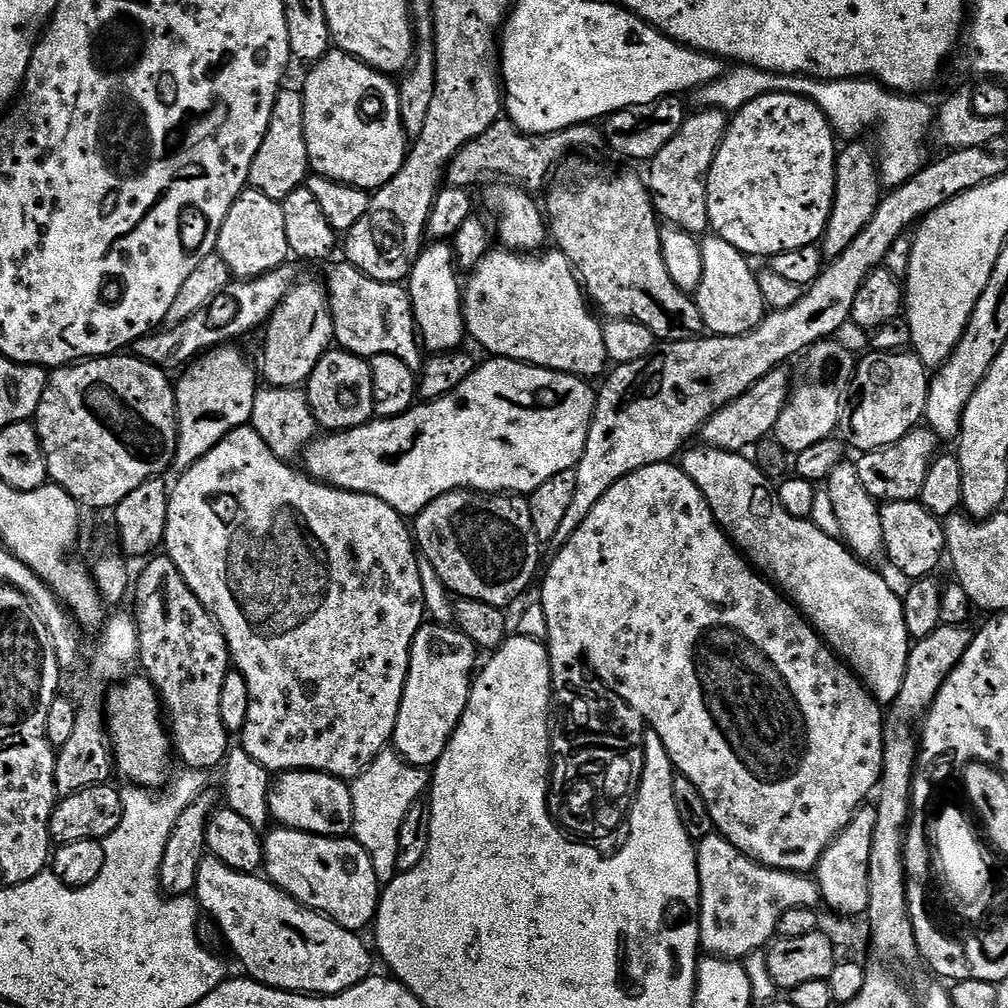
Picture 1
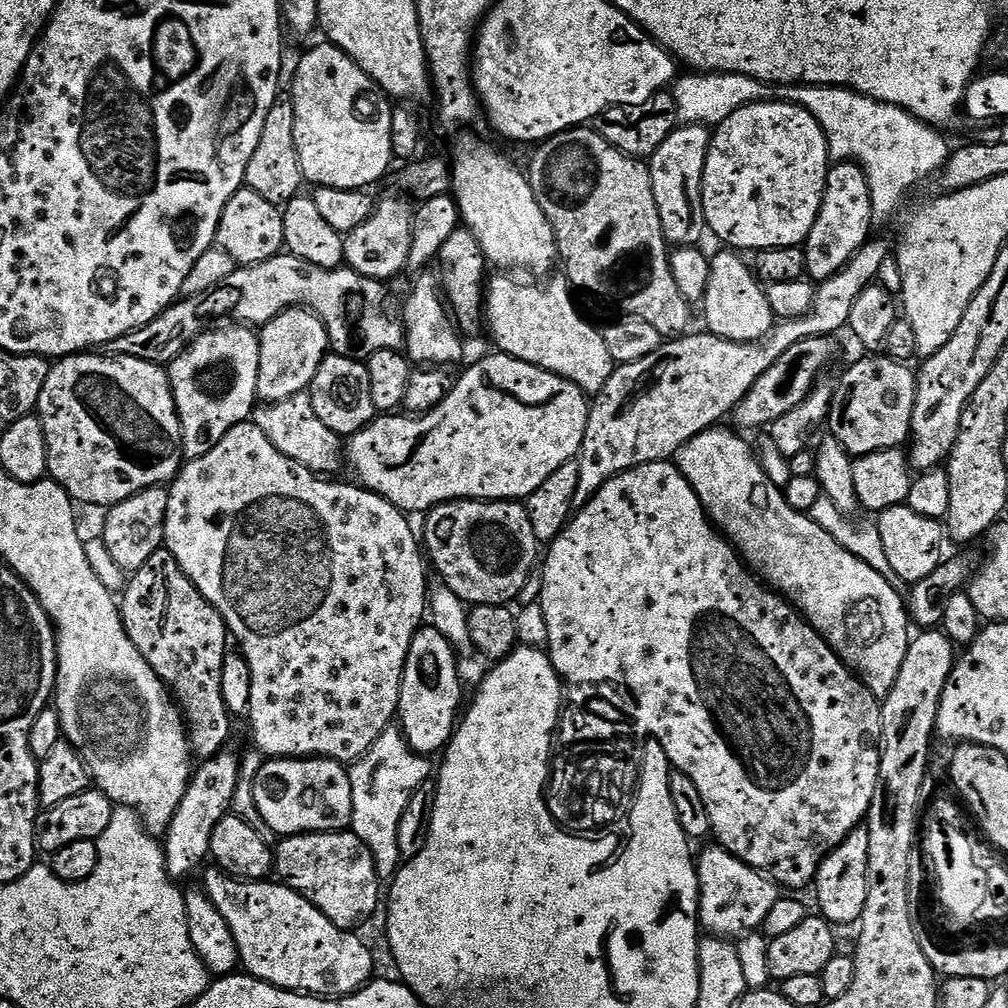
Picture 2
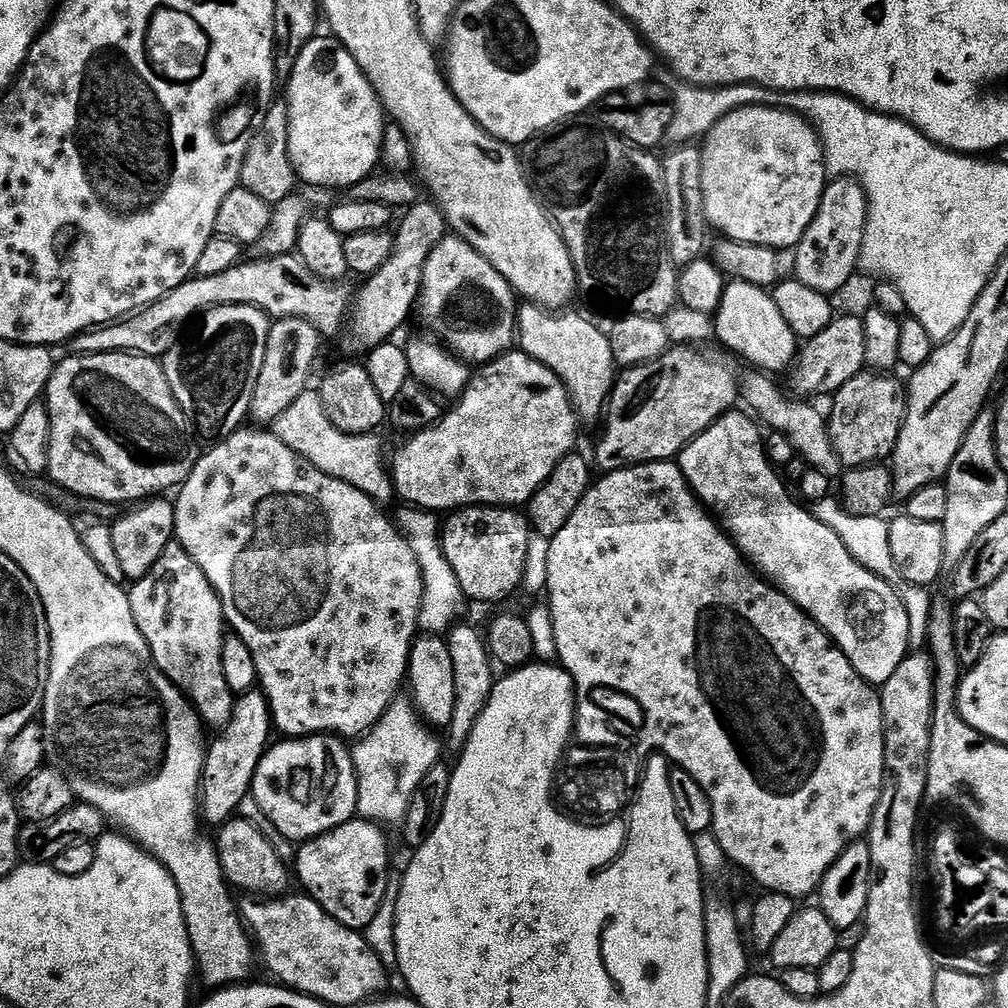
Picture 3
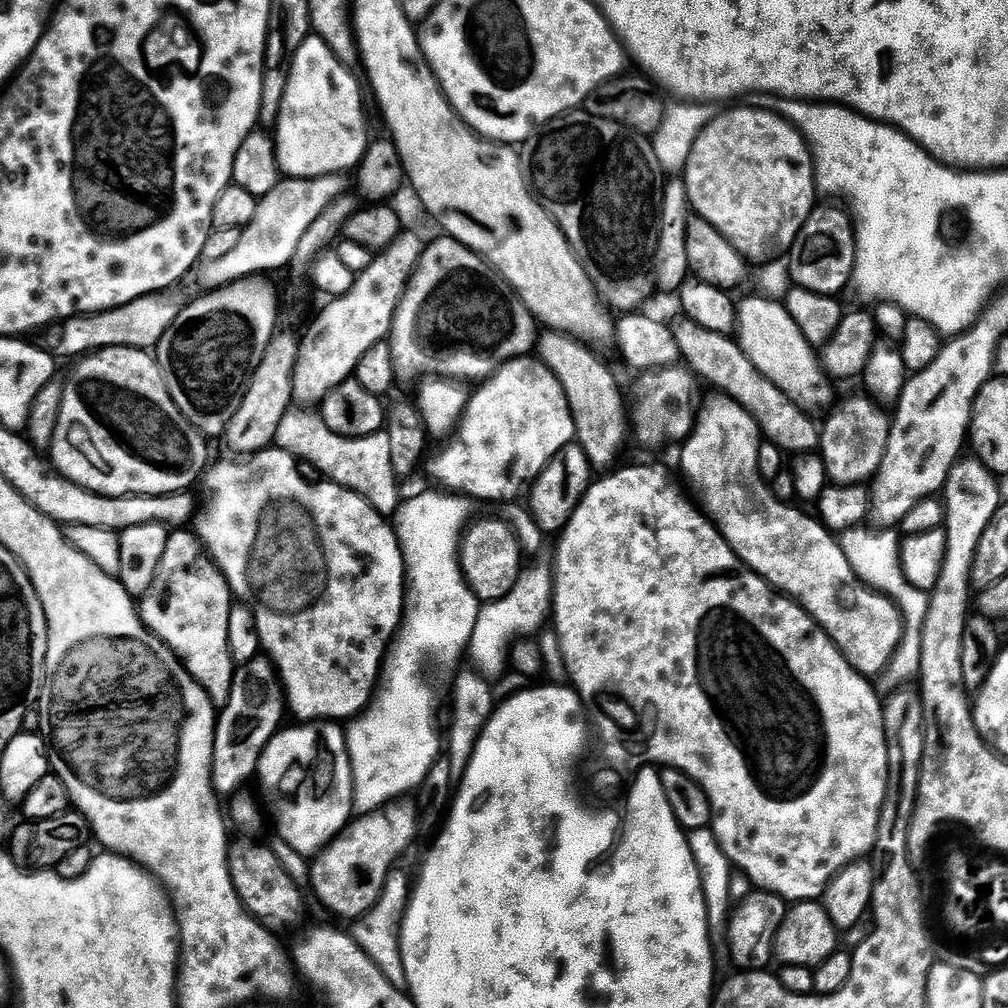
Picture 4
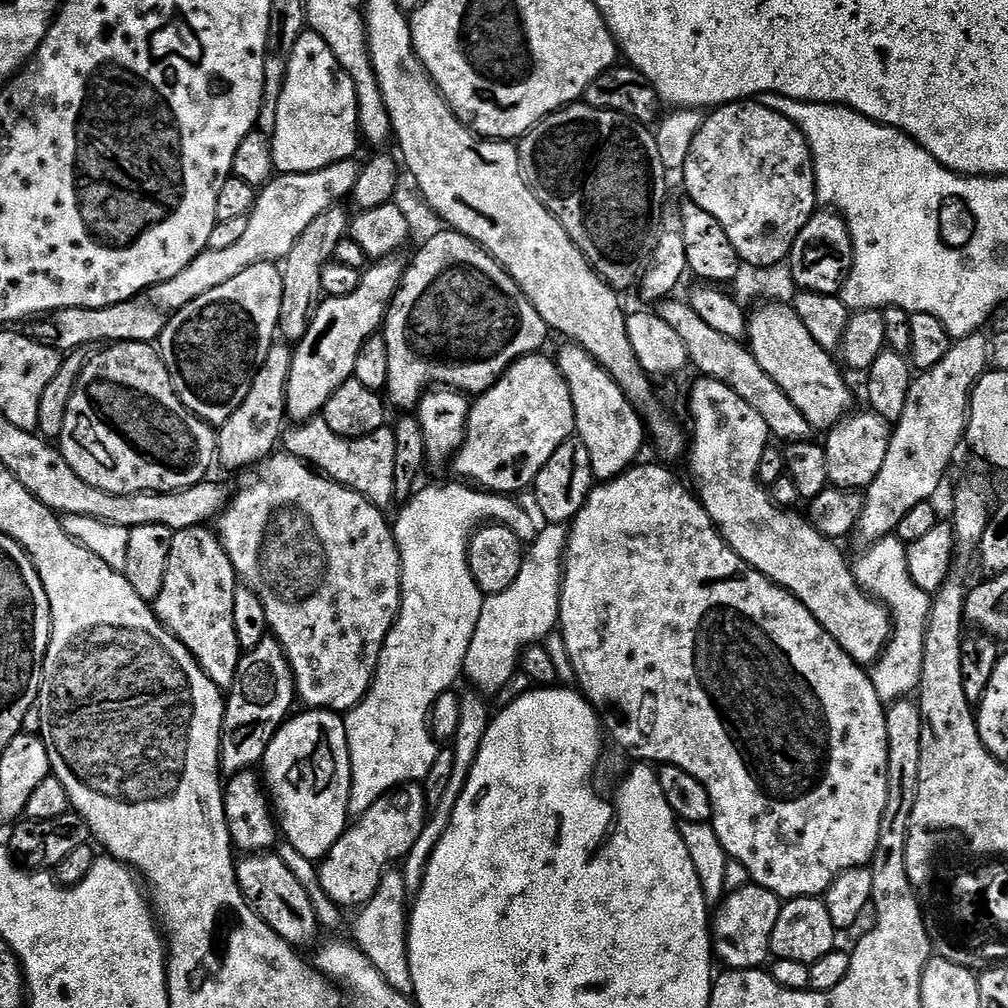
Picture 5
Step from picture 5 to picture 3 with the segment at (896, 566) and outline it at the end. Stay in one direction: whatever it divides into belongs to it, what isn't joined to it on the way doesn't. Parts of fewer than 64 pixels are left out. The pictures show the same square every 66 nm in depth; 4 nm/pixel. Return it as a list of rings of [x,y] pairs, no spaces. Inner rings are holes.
[[[829,498],[817,500],[811,505],[812,515],[818,518],[838,538],[842,538],[842,546],[850,550],[850,554],[866,570],[870,570],[876,576],[881,576],[887,584],[895,587],[900,596],[900,601],[906,606],[906,614],[910,618],[910,634],[908,635],[911,647],[916,650],[923,649],[928,639],[928,619],[934,607],[934,601],[928,597],[928,588],[919,588],[916,584],[907,584],[900,578],[900,571],[894,566],[894,554],[890,554],[890,530],[889,521],[883,515],[879,516],[854,516],[847,511],[839,499]]]

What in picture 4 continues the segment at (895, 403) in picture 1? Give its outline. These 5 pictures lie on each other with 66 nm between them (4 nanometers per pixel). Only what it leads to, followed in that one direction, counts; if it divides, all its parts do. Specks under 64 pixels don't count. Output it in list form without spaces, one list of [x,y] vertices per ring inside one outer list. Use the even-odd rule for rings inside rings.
[[[852,396],[849,400],[842,401],[833,410],[832,417],[826,422],[823,421],[818,450],[822,455],[831,483],[860,484],[868,482],[875,477],[882,466],[892,422],[889,413],[884,413],[876,405],[879,403],[875,399],[864,396]]]

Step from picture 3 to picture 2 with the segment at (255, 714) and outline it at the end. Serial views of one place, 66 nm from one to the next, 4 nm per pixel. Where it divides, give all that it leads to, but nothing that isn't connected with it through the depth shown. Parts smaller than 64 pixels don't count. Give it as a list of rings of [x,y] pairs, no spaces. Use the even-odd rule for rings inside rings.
[[[232,750],[211,756],[195,769],[192,779],[188,781],[186,794],[162,840],[164,868],[173,880],[183,882],[204,859],[209,859],[214,826],[218,826],[218,822],[222,822],[222,818],[233,811],[232,803],[239,788],[240,760]]]

